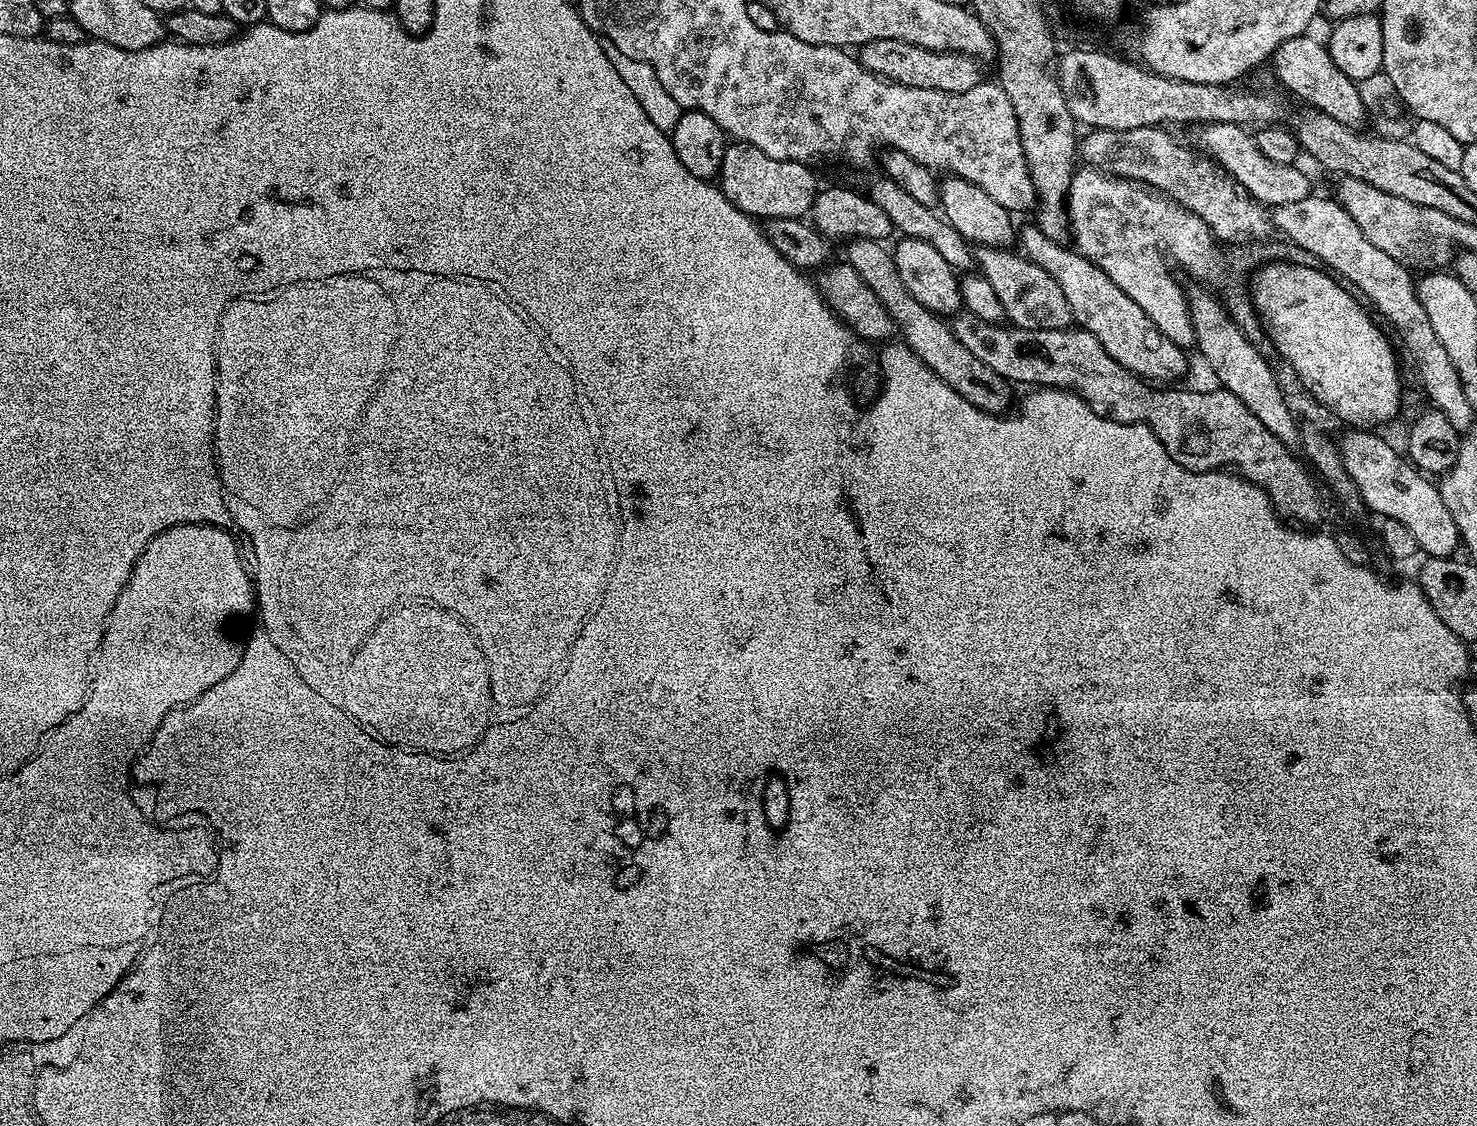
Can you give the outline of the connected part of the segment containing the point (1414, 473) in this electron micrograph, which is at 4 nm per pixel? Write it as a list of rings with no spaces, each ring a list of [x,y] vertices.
[[[1348,430],[1338,440],[1338,451],[1344,461],[1346,474],[1354,478],[1358,494],[1364,500],[1365,509],[1376,512],[1377,517],[1395,518],[1414,533],[1420,552],[1425,557],[1451,557],[1457,547],[1461,547],[1460,531],[1454,522],[1454,514],[1446,510],[1442,494],[1435,483],[1432,484],[1425,473],[1417,470],[1403,455],[1400,456],[1372,430]]]

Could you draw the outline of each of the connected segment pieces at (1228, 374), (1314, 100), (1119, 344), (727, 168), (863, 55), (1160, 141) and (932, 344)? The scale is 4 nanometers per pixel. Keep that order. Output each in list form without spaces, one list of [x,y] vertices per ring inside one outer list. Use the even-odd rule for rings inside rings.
[[[1198,288],[1187,291],[1188,313],[1192,318],[1192,329],[1196,334],[1195,347],[1200,348],[1206,363],[1212,367],[1219,383],[1240,398],[1252,414],[1261,422],[1262,426],[1270,430],[1276,438],[1288,449],[1295,451],[1300,448],[1301,427],[1298,426],[1278,384],[1278,380],[1271,368],[1272,364],[1248,340],[1231,318],[1227,307],[1220,304],[1206,291]]]
[[[1305,34],[1298,38],[1290,38],[1278,46],[1276,55],[1270,61],[1271,67],[1276,67],[1276,76],[1280,84],[1288,92],[1293,92],[1310,108],[1316,108],[1322,114],[1330,114],[1337,122],[1357,129],[1361,127],[1366,114],[1366,107],[1359,93],[1359,83],[1351,80],[1338,66],[1334,66],[1334,58],[1330,58],[1327,47]]]
[[[1032,222],[1019,229],[1018,248],[1028,259],[1042,266],[1042,270],[1049,272],[1058,286],[1062,286],[1062,294],[1066,294],[1066,302],[1070,302],[1073,321],[1094,334],[1094,338],[1102,342],[1102,350],[1106,350],[1114,362],[1149,382],[1180,382],[1176,380],[1187,374],[1189,353],[1170,342],[1170,338],[1146,318],[1146,310],[1142,310],[1134,298],[1118,290],[1118,286],[1114,286],[1111,278],[1094,262],[1065,243],[1055,244]]]
[[[732,142],[724,149],[718,187],[747,216],[764,222],[774,218],[798,220],[811,213],[812,204],[816,201],[818,183],[810,169],[808,164],[770,158],[770,154],[762,154],[762,150],[754,146]]]
[[[879,40],[861,44],[858,48],[858,59],[863,68],[870,70],[875,76],[883,76],[886,80],[893,80],[896,84],[906,86],[962,94],[962,90],[974,90],[974,86],[982,83],[982,76],[980,76],[982,64],[976,57],[961,52],[926,50],[910,42]]]
[[[1164,126],[1130,130],[1100,128],[1088,130],[1084,132],[1085,136],[1083,133],[1079,141],[1078,156],[1085,165],[1094,167],[1100,172],[1106,172],[1109,176],[1120,176],[1123,180],[1136,180],[1148,188],[1153,188],[1155,192],[1161,192],[1163,196],[1169,196],[1175,204],[1180,204],[1186,210],[1198,214],[1202,222],[1209,224],[1217,241],[1242,244],[1267,237],[1270,232],[1270,216],[1265,205],[1259,204],[1233,176],[1229,176],[1218,164],[1205,155],[1195,156],[1186,145],[1179,144],[1168,132],[1171,131]]]
[[[855,239],[847,241],[848,256],[846,262],[858,270],[858,278],[878,294],[878,302],[886,306],[890,318],[898,326],[898,332],[903,343],[924,363],[950,390],[954,390],[966,402],[978,406],[983,412],[989,412],[995,416],[1007,413],[1013,407],[1012,391],[1013,385],[1002,378],[1002,374],[990,370],[986,362],[982,362],[975,354],[970,354],[962,342],[953,334],[949,321],[936,315],[935,312],[926,310],[902,286],[902,278],[898,278],[898,266],[894,266],[894,258],[891,251],[878,240]],[[1010,407],[1010,408],[1008,408]]]

